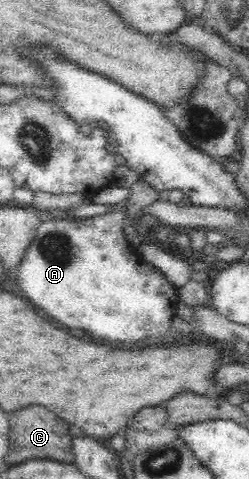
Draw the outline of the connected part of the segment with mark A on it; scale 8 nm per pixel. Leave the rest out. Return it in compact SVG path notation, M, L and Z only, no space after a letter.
M123 208L76 222L51 217L43 220L19 263L19 287L25 297L31 299L33 305L41 307L49 317L67 327L85 329L93 335L93 339L133 345L147 343L149 339L173 343L177 337L173 335L171 319L175 318L179 303L178 289L161 270L143 260L137 249L125 240L122 226L127 214L128 211Z

